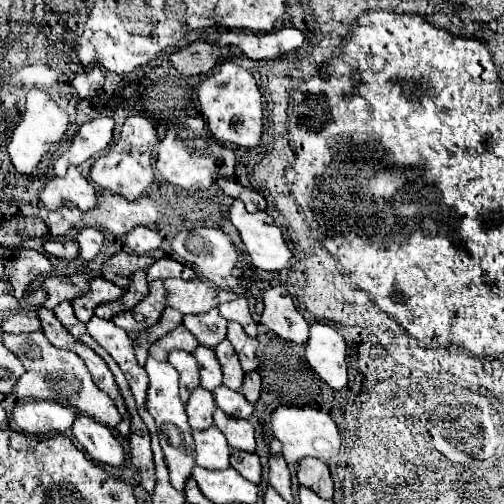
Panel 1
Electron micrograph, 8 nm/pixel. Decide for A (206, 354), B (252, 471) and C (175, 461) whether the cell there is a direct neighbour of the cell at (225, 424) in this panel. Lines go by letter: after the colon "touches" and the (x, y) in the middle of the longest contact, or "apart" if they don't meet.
A: apart
B: touches (243, 450)
C: apart

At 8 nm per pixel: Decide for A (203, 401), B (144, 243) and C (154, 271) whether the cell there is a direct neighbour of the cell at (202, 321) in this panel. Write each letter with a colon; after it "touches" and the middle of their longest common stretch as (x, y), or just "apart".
A: apart
B: apart
C: apart

